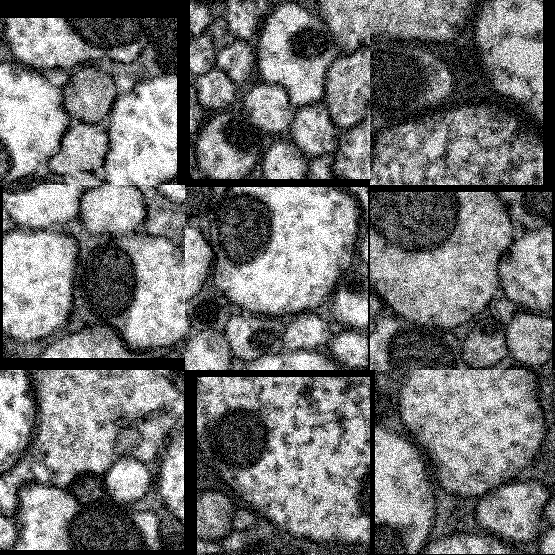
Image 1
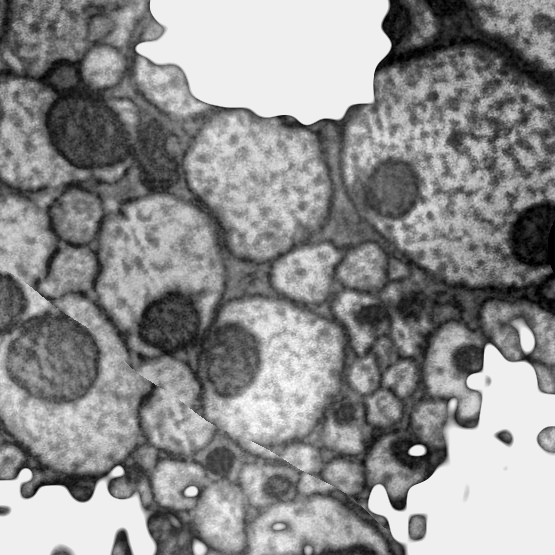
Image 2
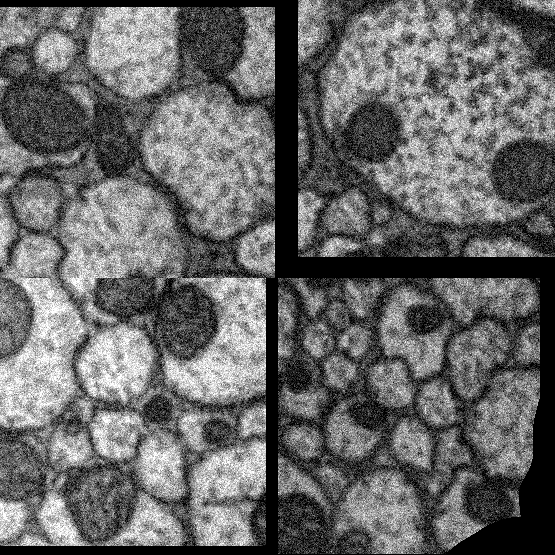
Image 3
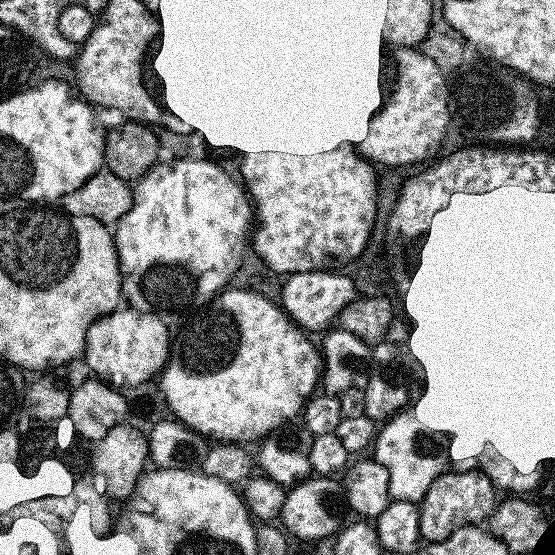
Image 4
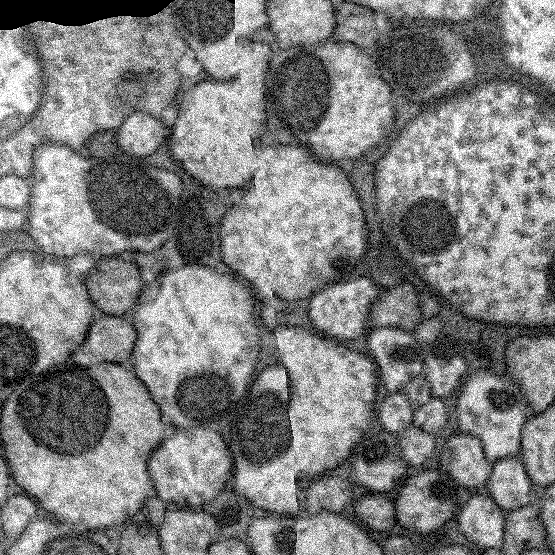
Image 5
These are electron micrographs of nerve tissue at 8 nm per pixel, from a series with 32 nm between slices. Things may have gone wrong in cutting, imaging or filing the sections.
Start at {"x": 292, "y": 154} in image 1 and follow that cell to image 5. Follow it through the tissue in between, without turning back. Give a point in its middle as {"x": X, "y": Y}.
{"x": 481, "y": 520}

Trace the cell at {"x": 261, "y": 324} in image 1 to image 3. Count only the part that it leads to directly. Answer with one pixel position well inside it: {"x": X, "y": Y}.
{"x": 201, "y": 430}

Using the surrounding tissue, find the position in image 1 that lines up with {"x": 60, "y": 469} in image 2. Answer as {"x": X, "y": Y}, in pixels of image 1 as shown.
{"x": 416, "y": 319}

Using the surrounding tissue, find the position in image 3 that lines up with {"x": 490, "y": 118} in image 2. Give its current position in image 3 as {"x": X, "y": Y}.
{"x": 466, "y": 57}

